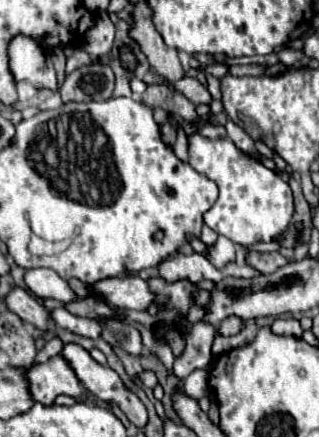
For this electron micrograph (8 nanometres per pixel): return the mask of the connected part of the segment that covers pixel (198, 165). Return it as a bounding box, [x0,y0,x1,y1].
[188,131,294,245]

